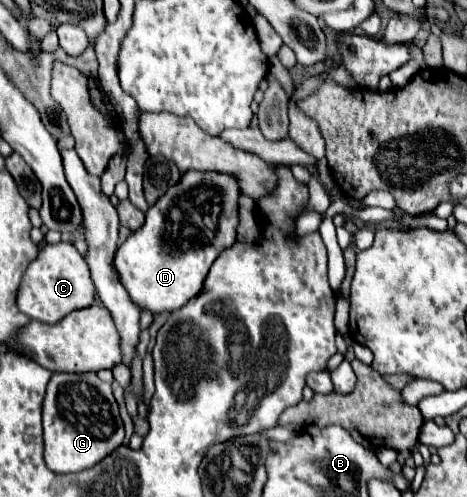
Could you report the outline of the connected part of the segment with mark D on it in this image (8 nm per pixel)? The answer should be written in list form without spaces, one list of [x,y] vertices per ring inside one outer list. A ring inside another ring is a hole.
[[[188,170],[178,184],[168,188],[168,192],[148,208],[144,226],[132,232],[130,238],[126,238],[126,242],[118,248],[114,260],[122,286],[130,292],[132,300],[140,308],[148,308],[152,314],[172,312],[182,308],[190,298],[194,298],[202,290],[204,278],[216,256],[236,242],[238,198],[240,188],[238,180],[232,174]]]

